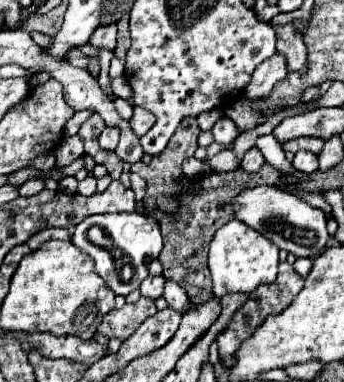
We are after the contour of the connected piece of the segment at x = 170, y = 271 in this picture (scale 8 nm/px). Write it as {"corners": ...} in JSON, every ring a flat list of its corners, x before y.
{"corners":[[184,118,184,122,180,122,180,126,176,128,176,134,172,136,172,142,168,142,168,146,158,156,154,156,150,164,144,162,132,164,130,172,136,172,146,180,144,206,146,206,146,216,156,218,161,229,164,246,158,260,164,266,162,272,164,278,176,280,188,292,190,298,198,298,196,302,206,302,212,298,212,282,206,262,208,246,216,230,232,220,232,208,228,206,230,198,240,194,240,190,244,188,260,185,276,186,276,182,282,180,284,176,270,164,264,164,256,174,248,174,242,168,236,168,235,171,212,173,208,177,192,180,186,186,179,187,175,180,178,176,182,176,180,164,182,160,190,158,190,154,194,154,194,150,198,148,196,144,198,134,200,128,196,118]]}

